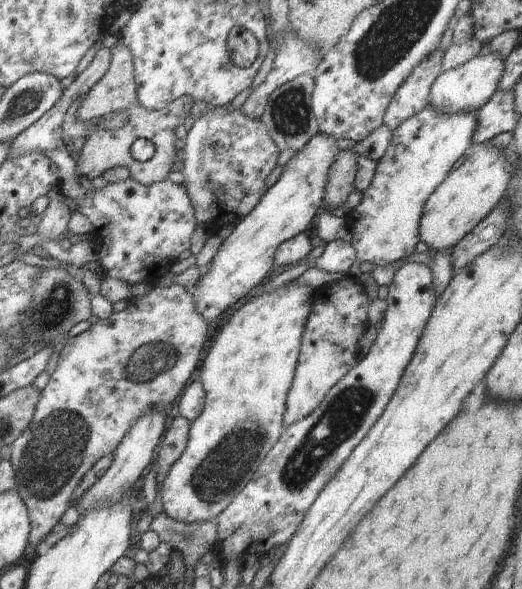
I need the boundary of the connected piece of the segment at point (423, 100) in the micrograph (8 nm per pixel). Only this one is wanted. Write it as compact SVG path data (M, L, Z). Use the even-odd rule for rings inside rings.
M439 48L422 61L400 85L387 106L383 123L396 130L402 122L416 116L429 105L432 83L442 73L443 54Z

